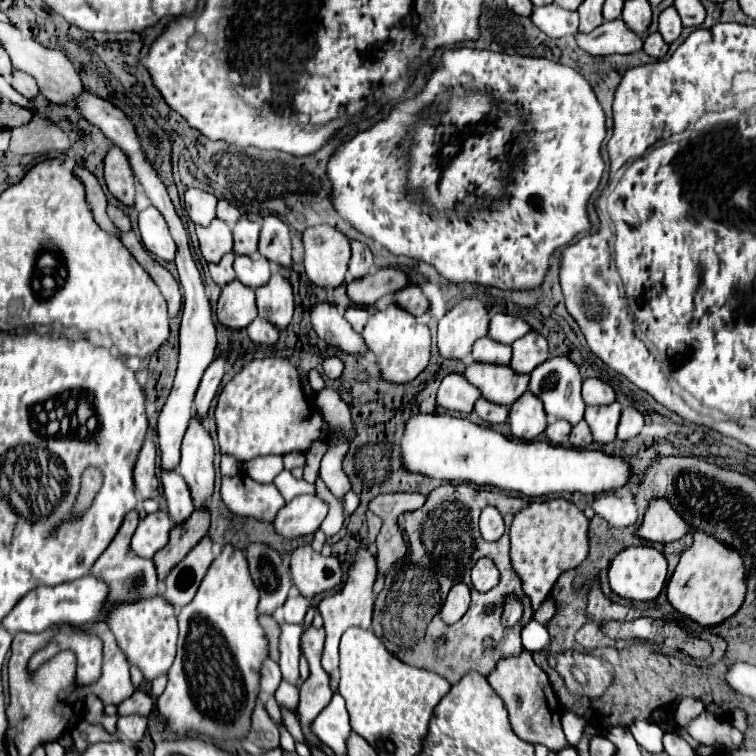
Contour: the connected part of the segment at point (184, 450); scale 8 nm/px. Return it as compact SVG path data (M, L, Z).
M193 415L181 445L179 473L185 477L191 489L195 509L207 507L207 499L213 493L213 479L215 479L213 455L215 455L213 439L205 423L197 415Z

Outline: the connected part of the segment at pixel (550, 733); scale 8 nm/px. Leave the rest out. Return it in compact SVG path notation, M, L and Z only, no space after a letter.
M523 651L517 657L501 659L495 667L495 671L487 677L489 685L495 689L495 693L503 699L507 711L509 711L509 723L515 735L531 745L541 743L551 751L559 751L561 747L567 747L563 729L561 729L561 705L551 689L547 673L535 665L533 655L529 651Z

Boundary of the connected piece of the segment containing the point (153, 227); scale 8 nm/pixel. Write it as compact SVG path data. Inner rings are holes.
M147 207L145 211L139 213L139 233L143 239L145 249L163 259L163 261L173 261L177 245L169 233L167 221L155 207Z

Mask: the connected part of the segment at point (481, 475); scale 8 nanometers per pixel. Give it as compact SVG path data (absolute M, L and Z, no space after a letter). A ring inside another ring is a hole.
M415 413L405 423L399 455L403 469L415 475L451 483L471 481L475 485L491 485L527 497L547 497L557 493L601 495L625 487L633 477L631 465L625 457L551 445L547 441L513 441L499 431L447 413Z

